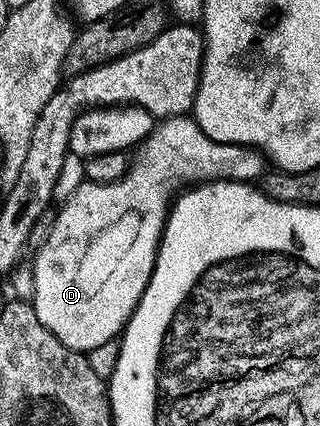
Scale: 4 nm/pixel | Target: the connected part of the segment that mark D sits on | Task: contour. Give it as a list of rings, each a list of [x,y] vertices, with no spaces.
[[[188,114],[161,119],[153,127],[152,133],[145,138],[143,144],[135,149],[134,155],[136,157],[132,156],[130,163],[127,165],[126,170],[128,170],[128,173],[121,180],[108,180],[103,184],[100,178],[85,179],[84,183],[74,190],[74,194],[59,205],[60,213],[53,218],[52,229],[49,230],[48,237],[44,240],[44,245],[36,252],[36,265],[32,268],[32,296],[30,295],[32,309],[38,314],[38,322],[42,322],[42,326],[46,326],[63,344],[70,346],[75,352],[85,354],[93,352],[98,346],[102,346],[111,340],[116,340],[123,333],[125,324],[134,314],[134,310],[138,306],[138,302],[152,277],[152,268],[156,264],[156,252],[160,249],[160,237],[164,234],[164,221],[168,219],[170,205],[173,203],[178,190],[183,189],[185,186],[195,185],[197,182],[211,182],[213,180],[256,182],[266,172],[266,167],[264,168],[266,156],[260,149],[253,148],[251,144],[227,144],[226,142],[212,140],[201,128],[199,121]]]

